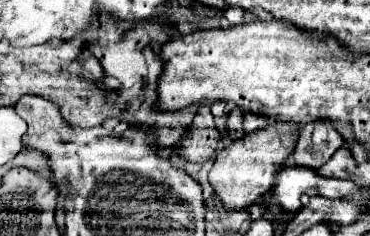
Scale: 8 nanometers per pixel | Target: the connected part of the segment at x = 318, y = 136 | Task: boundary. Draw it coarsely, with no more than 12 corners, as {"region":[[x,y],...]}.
{"region":[[330,121],[300,127],[294,161],[318,169],[344,143]]}

